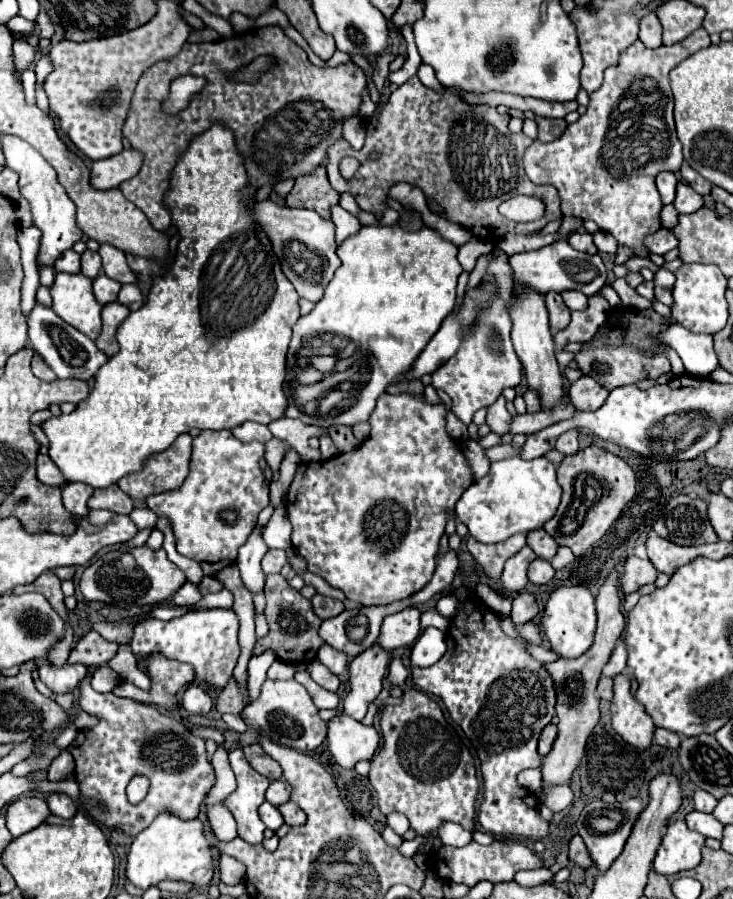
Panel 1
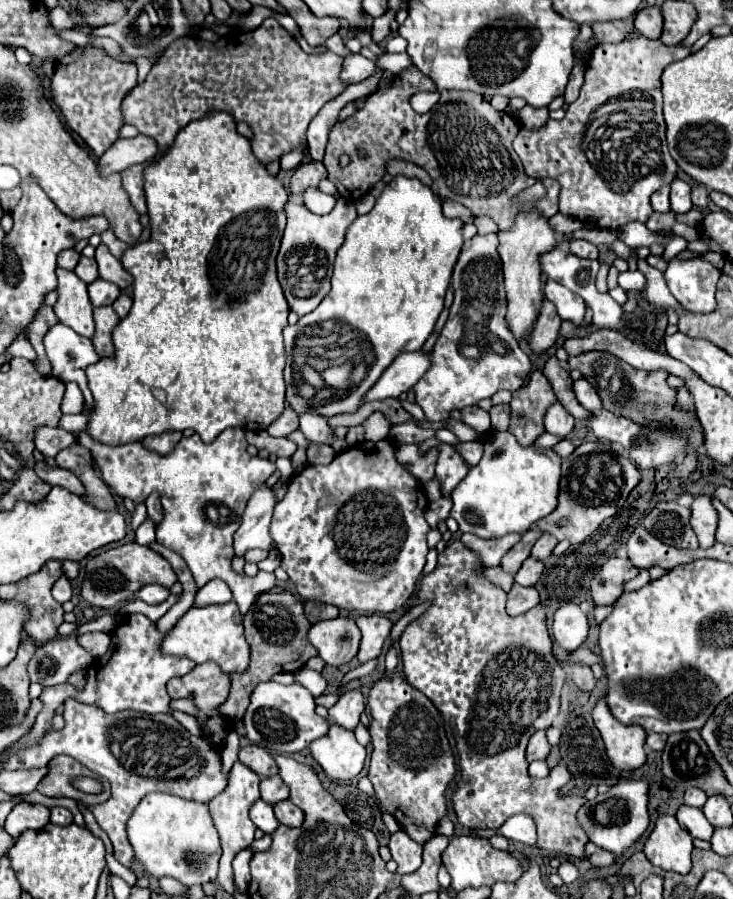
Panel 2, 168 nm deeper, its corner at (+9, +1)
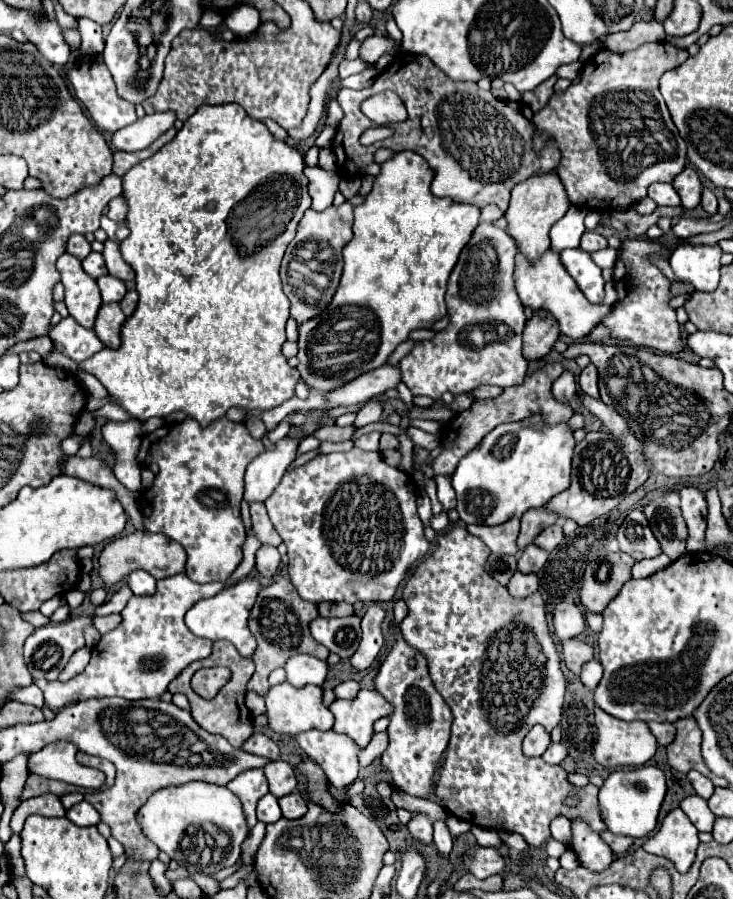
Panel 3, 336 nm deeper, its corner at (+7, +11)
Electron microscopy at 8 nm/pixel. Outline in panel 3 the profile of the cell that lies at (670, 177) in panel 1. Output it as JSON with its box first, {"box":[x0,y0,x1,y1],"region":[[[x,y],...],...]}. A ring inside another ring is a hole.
{"box":[648,183,680,205],"region":[[[656,183],[648,187],[648,197],[652,197],[658,205],[680,205],[680,197],[674,191],[672,183]]]}

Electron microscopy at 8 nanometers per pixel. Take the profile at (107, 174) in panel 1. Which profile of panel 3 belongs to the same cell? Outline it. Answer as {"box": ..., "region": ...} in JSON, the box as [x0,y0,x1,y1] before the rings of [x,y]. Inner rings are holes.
{"box":[112,113,176,151],"region":[[[156,113],[146,115],[138,119],[134,125],[122,127],[112,135],[112,145],[118,151],[142,151],[148,145],[152,145],[162,133],[166,133],[170,127],[174,127],[176,115],[174,113]]]}

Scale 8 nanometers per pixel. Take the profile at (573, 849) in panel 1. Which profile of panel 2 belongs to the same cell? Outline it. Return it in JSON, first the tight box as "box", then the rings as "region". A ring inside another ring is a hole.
{"box":[586,843,616,867],"region":[[[594,843],[586,845],[586,859],[594,865],[594,867],[606,867],[612,865],[616,861],[616,857],[610,851],[604,851],[600,847],[596,847]]]}

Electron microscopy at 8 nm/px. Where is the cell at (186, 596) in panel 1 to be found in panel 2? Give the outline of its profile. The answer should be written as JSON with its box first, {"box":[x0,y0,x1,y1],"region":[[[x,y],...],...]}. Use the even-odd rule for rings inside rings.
{"box":[136,585,170,605],"region":[[[146,585],[136,593],[136,597],[142,599],[144,603],[148,603],[148,605],[160,605],[162,601],[166,601],[168,595],[170,595],[168,589],[162,587],[162,585]]]}

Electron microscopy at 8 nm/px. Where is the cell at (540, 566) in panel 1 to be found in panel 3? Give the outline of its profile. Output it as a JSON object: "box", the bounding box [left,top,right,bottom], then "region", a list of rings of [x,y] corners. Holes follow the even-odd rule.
{"box":[518,545,548,573],"region":[[[528,545],[518,559],[518,571],[520,573],[538,573],[544,567],[546,559],[548,559],[548,553],[544,549],[536,545]]]}

